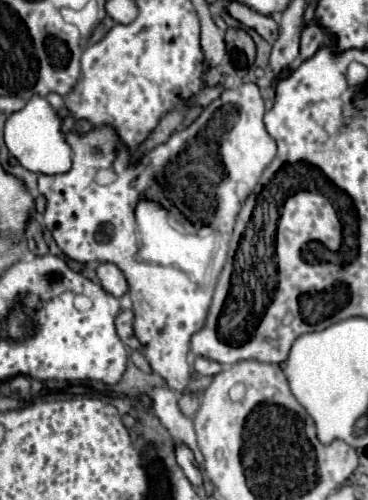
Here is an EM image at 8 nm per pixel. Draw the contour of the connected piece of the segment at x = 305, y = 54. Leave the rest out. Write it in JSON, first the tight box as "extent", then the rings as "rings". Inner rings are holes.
{"extent":[300,23,326,59],"rings":[[[312,23],[312,25],[306,25],[302,29],[302,39],[300,39],[300,59],[310,59],[322,45],[326,43],[326,35],[324,31]]]}

